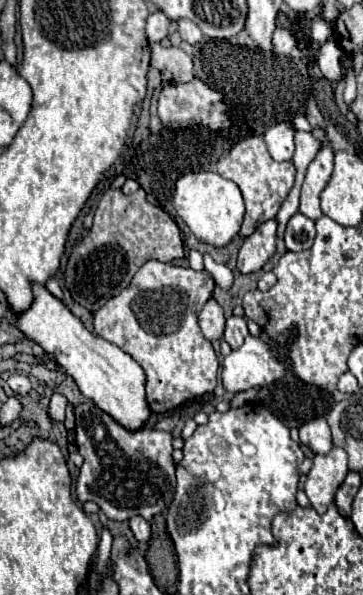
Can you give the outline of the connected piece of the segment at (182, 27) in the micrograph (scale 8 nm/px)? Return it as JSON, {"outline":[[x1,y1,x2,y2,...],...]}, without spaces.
{"outline":[[181,19,179,21,179,33,181,33,181,39,187,41,187,43,191,43,191,45,199,43,201,37,203,37,201,29,195,23,191,23,189,19]]}

